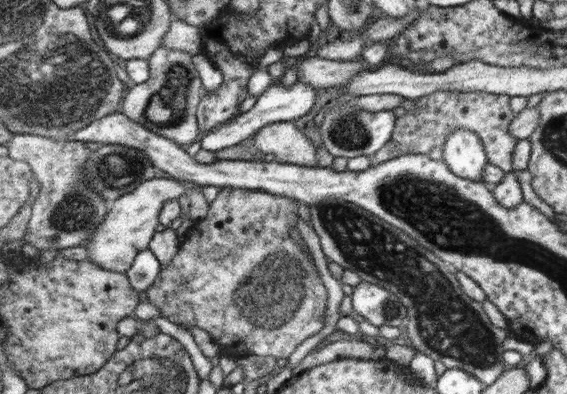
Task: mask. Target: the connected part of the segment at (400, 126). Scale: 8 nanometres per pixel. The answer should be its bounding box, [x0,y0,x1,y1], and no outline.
[389,89,528,174]

